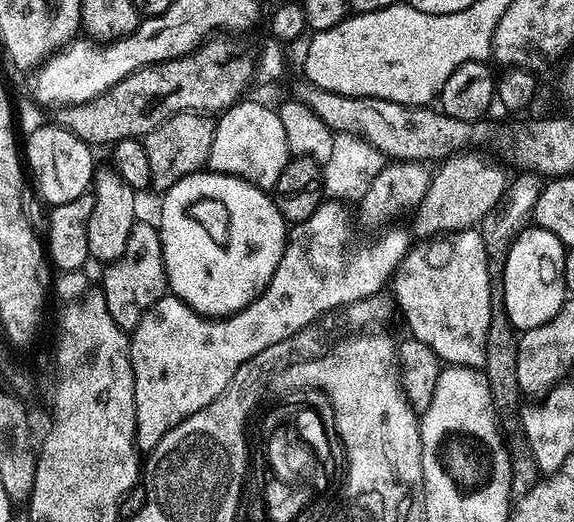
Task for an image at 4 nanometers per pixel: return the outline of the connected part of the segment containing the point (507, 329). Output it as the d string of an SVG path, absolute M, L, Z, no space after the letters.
M529 170L521 171L516 175L518 176L514 180L512 178L507 183L501 199L480 222L478 229L481 240L485 244L485 254L489 258L489 328L484 371L490 384L490 392L493 394L494 408L499 414L503 425L503 433L507 439L507 448L510 451L510 461L512 462L511 495L518 499L523 497L524 494L528 494L532 486L538 484L542 473L539 470L539 462L536 460L534 450L532 450L531 443L527 438L527 432L523 428L520 402L523 403L524 397L517 371L519 335L517 329L514 329L511 325L511 320L507 314L507 306L504 304L504 265L512 242L531 223L535 202L542 192L544 182L537 173Z

